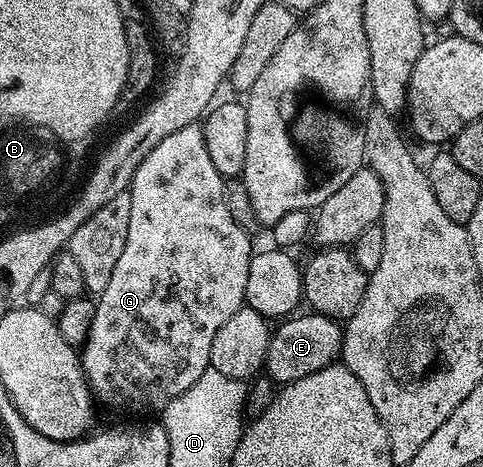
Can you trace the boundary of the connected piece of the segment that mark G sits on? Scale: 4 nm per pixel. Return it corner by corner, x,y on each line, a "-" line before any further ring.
200,123
191,126
183,126
183,130
175,130
175,134
167,134
167,138
163,138
163,142
159,142
159,146
155,146
155,150
151,150
151,154
147,154
147,158
143,158
143,162
139,162
139,166
135,170
132,182
129,183
128,193
131,198
131,219
127,225
127,242
123,245
123,254
119,258
119,263
115,265
115,271
112,272
110,280
107,282
107,290
103,290
95,300
95,318
91,318
91,330
87,334
83,347
80,349
81,369
85,372
85,381
88,382
90,390
98,401
101,400
105,404
130,404
133,408
157,408
164,409
166,404
171,403
175,398
179,398
179,394
183,394
183,390
191,390
191,386
195,386
195,382
199,382
199,374
203,374
210,366
211,358
211,342
215,342
215,334
219,331
219,326
223,326
223,322
227,322
227,318
231,318
231,314
235,314
239,309
246,307
245,291
247,290
247,272
251,266
251,258
255,251
255,245
252,244
250,233
243,230
243,226
239,226
239,222
235,222
235,218
231,218
231,210
227,210
227,198
225,197
225,186
227,180
219,174
219,170
215,170
215,166
211,162
211,157
207,155
207,142
205,141
205,133

